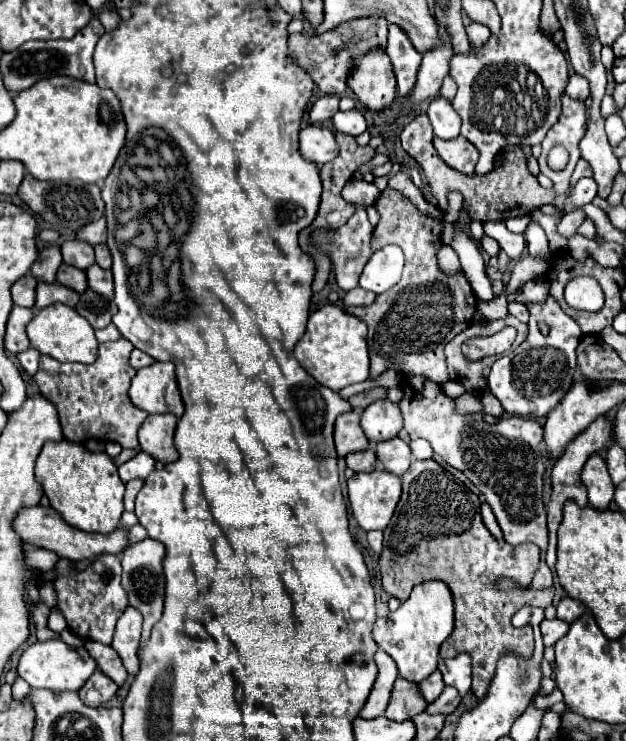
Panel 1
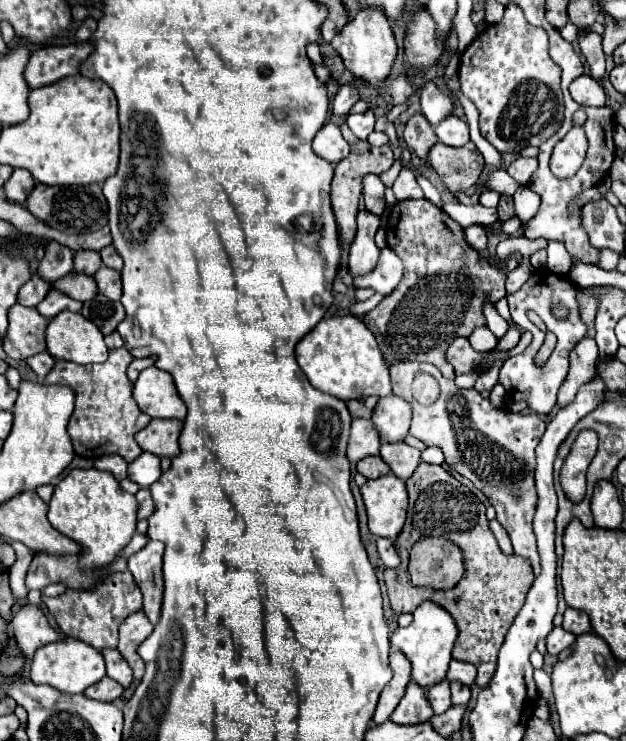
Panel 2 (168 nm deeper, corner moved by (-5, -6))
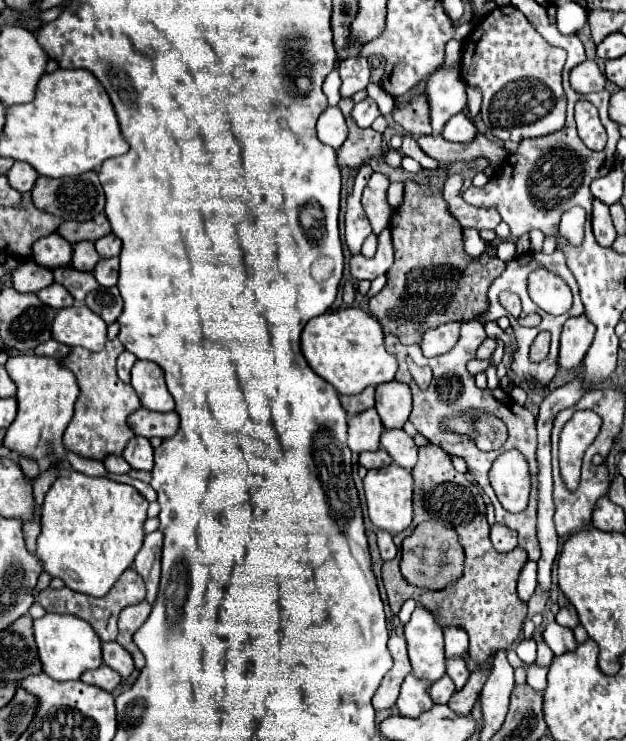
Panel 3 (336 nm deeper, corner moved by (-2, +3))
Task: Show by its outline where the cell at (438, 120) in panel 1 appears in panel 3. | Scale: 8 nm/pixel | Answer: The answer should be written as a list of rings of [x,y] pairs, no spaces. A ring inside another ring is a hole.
[[[465,113],[453,115],[443,129],[443,137],[455,143],[471,143],[475,135],[477,135],[477,127]]]

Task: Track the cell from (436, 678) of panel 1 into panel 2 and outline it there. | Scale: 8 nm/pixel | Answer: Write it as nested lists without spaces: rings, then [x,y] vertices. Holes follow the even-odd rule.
[[[442,680],[440,684],[434,684],[428,688],[428,700],[434,708],[434,714],[442,714],[446,712],[452,704],[450,704],[450,686],[446,680]]]

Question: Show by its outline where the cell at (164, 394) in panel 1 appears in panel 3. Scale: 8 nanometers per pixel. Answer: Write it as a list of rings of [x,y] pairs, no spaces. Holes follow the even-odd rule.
[[[137,361],[131,369],[131,385],[137,391],[141,405],[151,411],[173,411],[175,401],[167,391],[163,371],[153,361]]]

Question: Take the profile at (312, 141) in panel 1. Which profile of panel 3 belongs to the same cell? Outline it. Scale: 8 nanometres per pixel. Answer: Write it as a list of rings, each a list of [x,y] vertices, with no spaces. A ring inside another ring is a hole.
[[[327,107],[319,121],[317,121],[317,135],[323,143],[335,147],[335,151],[343,145],[347,139],[347,123],[339,107]]]

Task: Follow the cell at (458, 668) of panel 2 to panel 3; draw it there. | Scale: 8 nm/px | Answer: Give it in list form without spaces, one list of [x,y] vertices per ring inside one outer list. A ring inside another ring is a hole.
[[[445,627],[445,655],[447,657],[463,657],[469,649],[469,637],[459,627]]]

